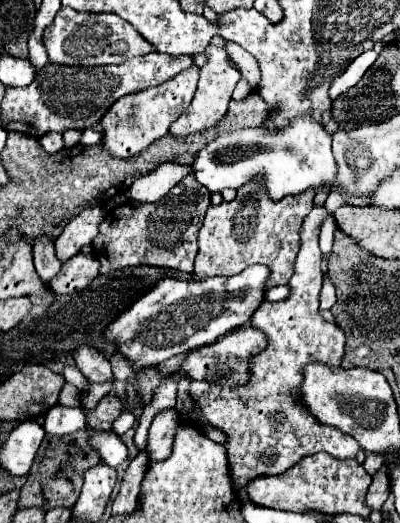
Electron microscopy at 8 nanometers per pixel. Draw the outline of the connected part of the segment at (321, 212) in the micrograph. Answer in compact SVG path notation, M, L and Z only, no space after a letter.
M316 205L302 221L302 243L294 263L294 275L288 283L292 285L292 297L276 303L266 301L250 321L250 325L268 339L266 349L252 355L248 361L252 379L238 387L222 385L220 381L196 381L190 385L190 395L198 403L202 419L228 435L226 451L236 489L260 475L280 475L302 457L318 451L326 451L336 459L354 459L360 451L356 439L336 427L322 425L300 399L304 367L308 363L324 363L330 369L338 369L346 345L344 331L336 323L326 321L318 309L318 293L322 287L322 251L318 247L318 235L326 217L330 217L326 205Z

